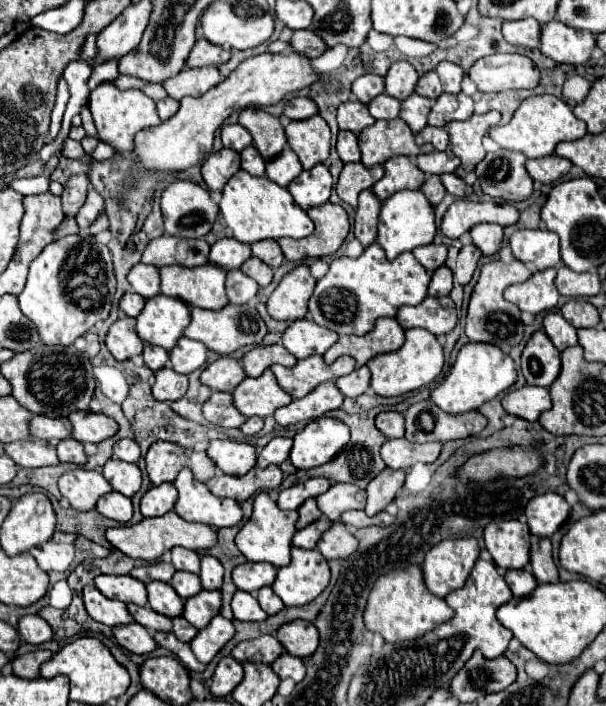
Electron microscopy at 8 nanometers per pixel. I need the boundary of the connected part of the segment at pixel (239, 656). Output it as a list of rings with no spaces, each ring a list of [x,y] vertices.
[[[261,635],[257,639],[241,641],[231,651],[231,655],[237,661],[257,661],[257,663],[273,663],[281,653],[283,645],[273,635]]]

